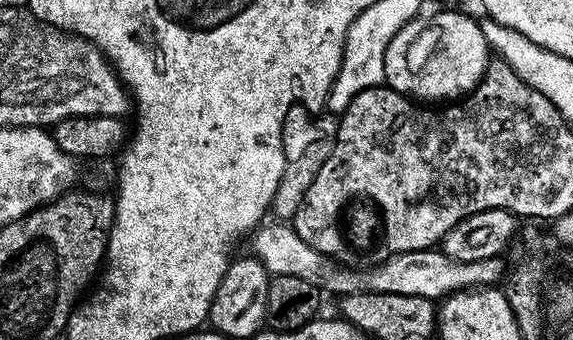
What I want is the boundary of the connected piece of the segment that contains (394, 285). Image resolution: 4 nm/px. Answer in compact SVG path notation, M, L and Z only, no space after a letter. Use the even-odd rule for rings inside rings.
M265 223L248 238L252 256L262 261L273 275L295 275L307 279L307 283L317 286L326 294L337 293L390 293L391 295L419 295L430 299L444 299L452 293L464 293L467 289L493 287L501 277L501 257L479 259L475 263L463 263L451 259L436 248L420 249L414 253L400 253L388 257L380 265L369 268L350 267L333 260L332 257L307 247L303 239L293 230L292 224Z

